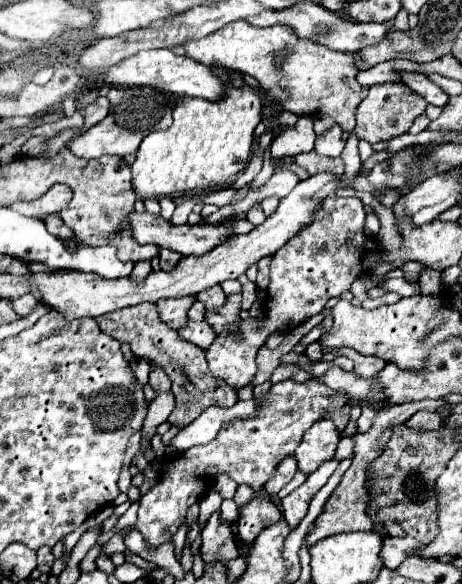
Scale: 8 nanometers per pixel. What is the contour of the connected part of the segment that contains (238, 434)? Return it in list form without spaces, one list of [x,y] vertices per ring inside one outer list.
[[[313,377],[307,383],[295,383],[291,379],[281,381],[273,385],[265,397],[255,401],[257,417],[231,421],[221,427],[211,443],[163,457],[159,481],[141,497],[139,517],[135,521],[135,529],[143,533],[151,545],[159,547],[173,539],[177,529],[185,523],[187,509],[209,493],[215,475],[219,473],[229,475],[237,485],[249,485],[253,491],[261,491],[273,477],[277,465],[295,453],[301,435],[315,421],[323,419],[325,411],[339,411],[349,399],[343,391],[333,391],[319,377]]]

